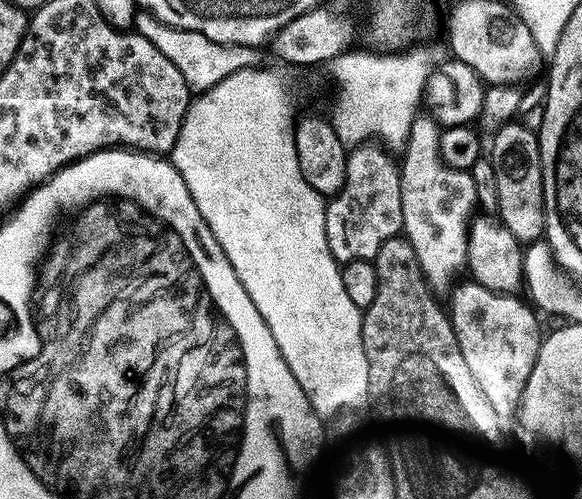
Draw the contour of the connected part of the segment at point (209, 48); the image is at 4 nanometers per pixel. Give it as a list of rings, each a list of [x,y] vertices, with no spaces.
[[[137,11],[134,28],[139,35],[147,38],[154,46],[158,46],[158,50],[162,50],[162,54],[166,54],[166,58],[170,58],[170,62],[174,62],[174,66],[178,66],[178,74],[182,74],[182,78],[192,90],[212,87],[222,77],[245,67],[247,61],[244,60],[248,56],[247,47],[219,44],[206,38],[201,32],[191,32],[185,28],[175,28],[169,24],[163,24],[151,12]]]

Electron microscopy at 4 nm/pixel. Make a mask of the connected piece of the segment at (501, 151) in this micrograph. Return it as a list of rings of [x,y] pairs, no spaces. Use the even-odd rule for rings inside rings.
[[[509,122],[491,137],[490,159],[494,166],[494,178],[498,178],[499,223],[521,242],[536,242],[546,232],[544,211],[544,179],[540,165],[540,137],[524,124]]]

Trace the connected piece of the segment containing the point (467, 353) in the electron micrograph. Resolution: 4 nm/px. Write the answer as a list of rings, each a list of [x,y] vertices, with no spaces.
[[[475,282],[467,283],[461,283],[451,293],[450,307],[452,329],[456,332],[462,358],[466,358],[471,377],[496,416],[503,418],[512,411],[513,415],[521,403],[542,343],[542,333],[536,325],[537,313],[516,300],[520,298],[515,295],[491,292]]]

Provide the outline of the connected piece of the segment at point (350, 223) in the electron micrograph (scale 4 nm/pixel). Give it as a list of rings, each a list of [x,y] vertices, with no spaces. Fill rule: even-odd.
[[[356,146],[348,152],[346,178],[340,191],[327,201],[324,210],[324,229],[330,254],[337,262],[349,260],[375,261],[382,242],[391,236],[400,236],[404,227],[402,198],[400,197],[400,171],[388,158],[389,153],[380,146]]]

